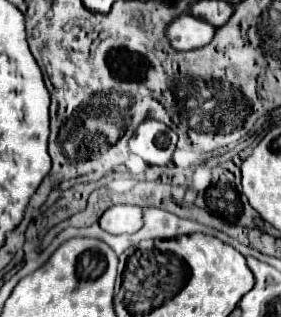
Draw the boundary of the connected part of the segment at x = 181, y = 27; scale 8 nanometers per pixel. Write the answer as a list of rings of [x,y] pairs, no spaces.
[[[179,17],[167,27],[167,37],[175,49],[181,51],[191,51],[197,47],[205,47],[213,41],[215,27],[205,23],[203,19],[197,17]]]

